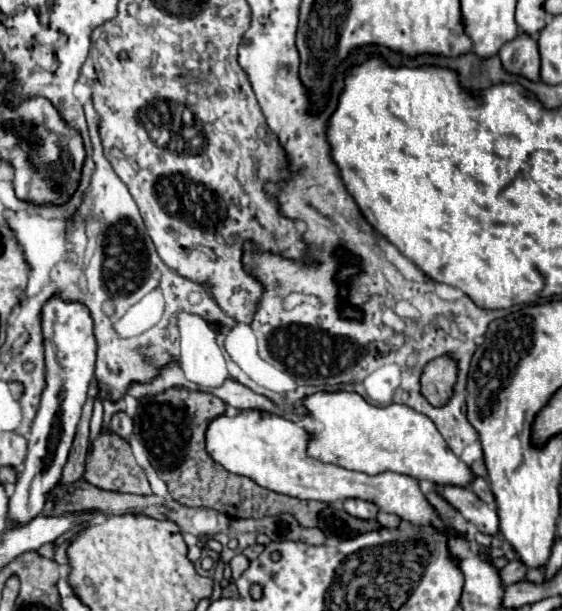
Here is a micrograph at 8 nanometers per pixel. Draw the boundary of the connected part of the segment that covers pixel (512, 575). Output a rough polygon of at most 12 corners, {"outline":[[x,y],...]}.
{"outline":[[520,559],[500,569],[504,585],[518,583],[526,577],[528,567]]}

